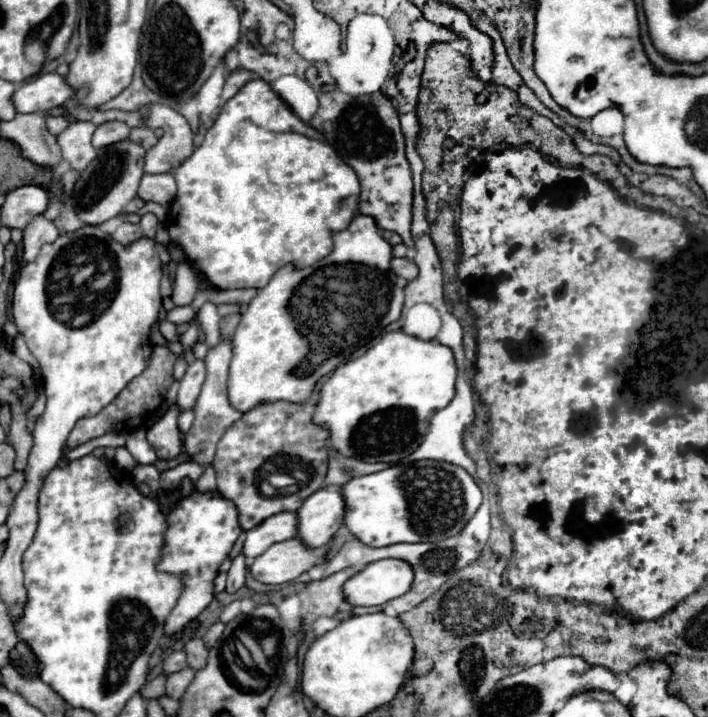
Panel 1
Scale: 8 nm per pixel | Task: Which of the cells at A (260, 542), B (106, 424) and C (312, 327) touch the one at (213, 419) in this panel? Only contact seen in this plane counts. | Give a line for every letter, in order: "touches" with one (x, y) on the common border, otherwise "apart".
A: apart
B: apart
C: touches (226, 381)

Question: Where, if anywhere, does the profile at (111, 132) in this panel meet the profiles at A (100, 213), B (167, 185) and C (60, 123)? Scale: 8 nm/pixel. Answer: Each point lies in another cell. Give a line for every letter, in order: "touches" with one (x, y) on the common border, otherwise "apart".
A: touches (113, 143)
B: apart
C: apart

